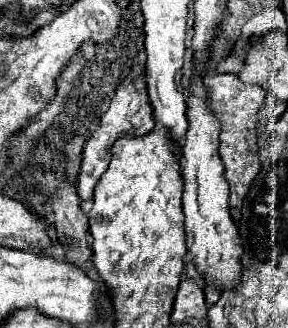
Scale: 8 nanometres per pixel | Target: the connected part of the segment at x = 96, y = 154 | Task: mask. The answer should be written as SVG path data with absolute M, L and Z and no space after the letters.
M134 65L132 71L128 73L128 77L122 79L122 83L116 87L106 113L102 113L100 117L100 125L98 129L92 133L92 137L88 139L84 151L82 151L82 167L80 167L80 183L78 183L78 195L80 199L90 199L92 191L98 183L98 179L102 177L102 173L108 169L110 163L110 147L112 143L120 137L120 135L146 135L154 129L154 111L150 105L150 97L146 91L146 81L144 81L144 65Z

